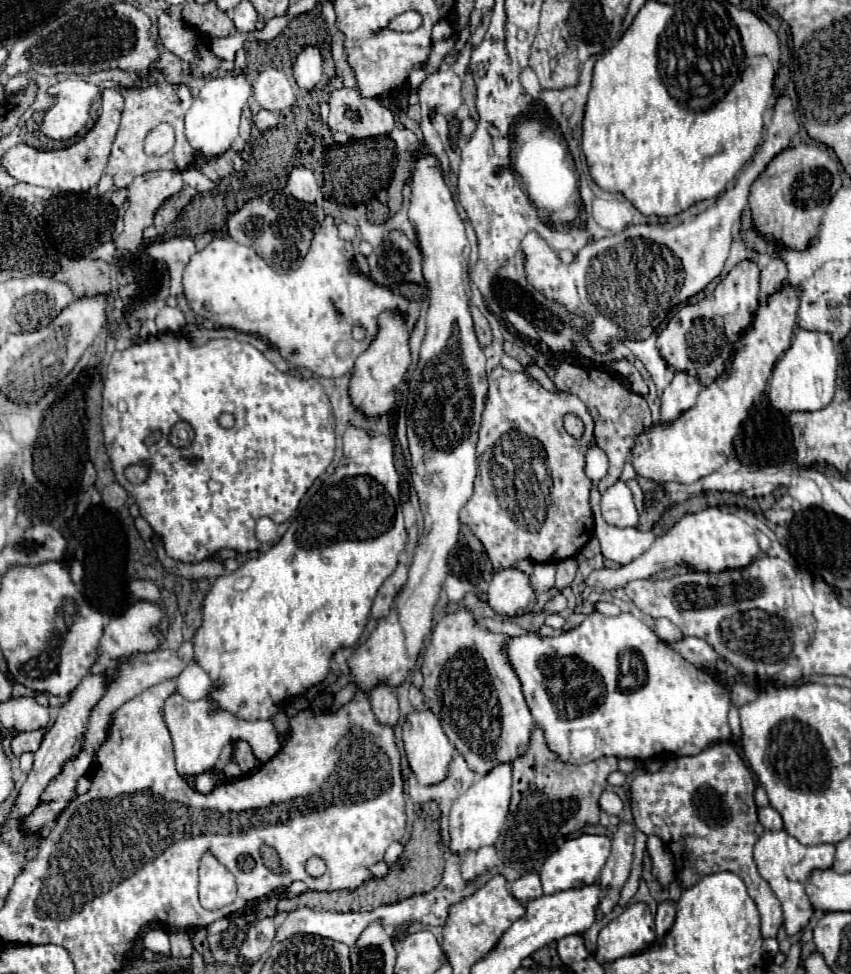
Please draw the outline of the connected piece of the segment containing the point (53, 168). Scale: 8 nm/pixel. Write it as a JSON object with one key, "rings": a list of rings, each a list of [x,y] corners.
{"rings":[[[106,90],[104,92],[104,112],[96,120],[96,124],[88,130],[86,136],[82,136],[76,144],[60,148],[60,150],[40,150],[34,146],[18,146],[8,156],[4,156],[2,166],[12,174],[12,177],[20,183],[32,184],[32,186],[48,189],[52,196],[66,192],[86,192],[98,184],[102,178],[102,172],[106,170],[110,146],[114,142],[120,114],[122,114],[122,94],[120,90]]]}

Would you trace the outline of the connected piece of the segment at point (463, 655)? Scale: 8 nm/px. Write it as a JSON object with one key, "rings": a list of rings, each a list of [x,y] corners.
{"rings":[[[458,610],[454,614],[444,616],[436,624],[430,646],[426,648],[426,654],[424,654],[422,692],[430,700],[430,710],[440,718],[442,728],[450,738],[450,742],[462,752],[462,756],[466,756],[466,762],[478,774],[488,772],[490,768],[494,768],[494,764],[500,764],[506,760],[514,762],[520,756],[522,748],[528,744],[530,730],[534,726],[534,718],[520,690],[520,680],[510,668],[504,654],[506,640],[508,636],[504,634],[492,634],[492,632],[480,630],[474,616],[468,610]]]}

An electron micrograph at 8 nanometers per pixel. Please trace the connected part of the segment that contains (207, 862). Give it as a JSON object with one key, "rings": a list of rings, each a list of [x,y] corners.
{"rings":[[[206,854],[200,864],[200,904],[208,910],[218,910],[228,906],[236,896],[234,876]]]}

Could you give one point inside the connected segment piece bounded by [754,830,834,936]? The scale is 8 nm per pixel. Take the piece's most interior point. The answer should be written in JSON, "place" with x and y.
{"place":[784,863]}

